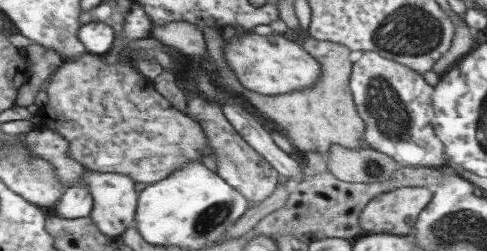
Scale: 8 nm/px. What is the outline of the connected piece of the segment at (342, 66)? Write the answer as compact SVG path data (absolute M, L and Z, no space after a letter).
M206 27L203 35L203 43L208 51L208 56L218 65L219 79L218 87L223 91L231 94L239 93L245 99L248 99L251 105L263 113L267 119L271 119L275 125L279 125L279 129L283 131L283 135L289 139L289 143L296 149L298 153L319 153L324 158L327 156L328 148L334 145L341 145L345 148L359 148L359 139L365 138L366 122L357 112L354 105L353 93L350 89L350 76L354 63L349 60L349 52L347 45L335 43L333 41L319 41L309 35L305 37L302 46L309 51L321 65L322 73L317 83L311 85L310 88L301 89L283 93L281 95L261 95L241 86L239 80L233 74L232 69L225 64L223 59L222 46L223 41L216 28Z

